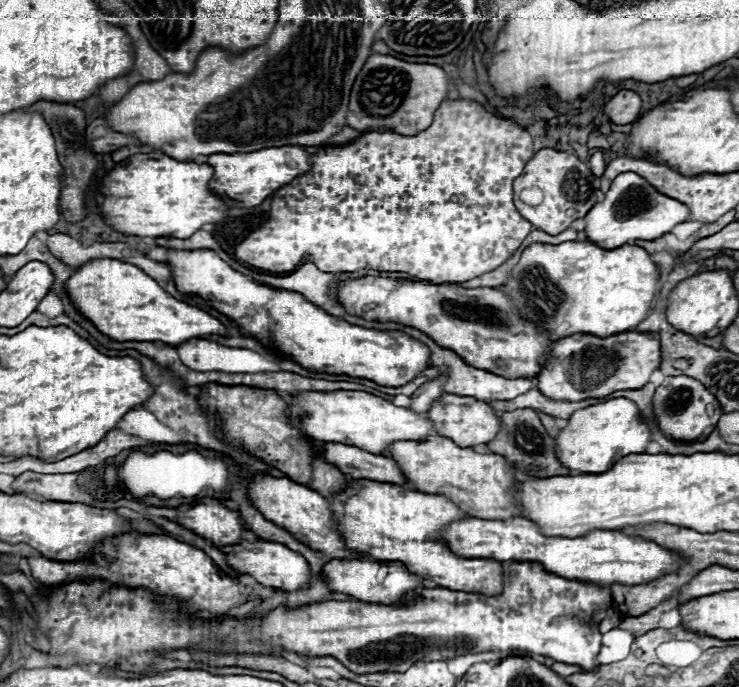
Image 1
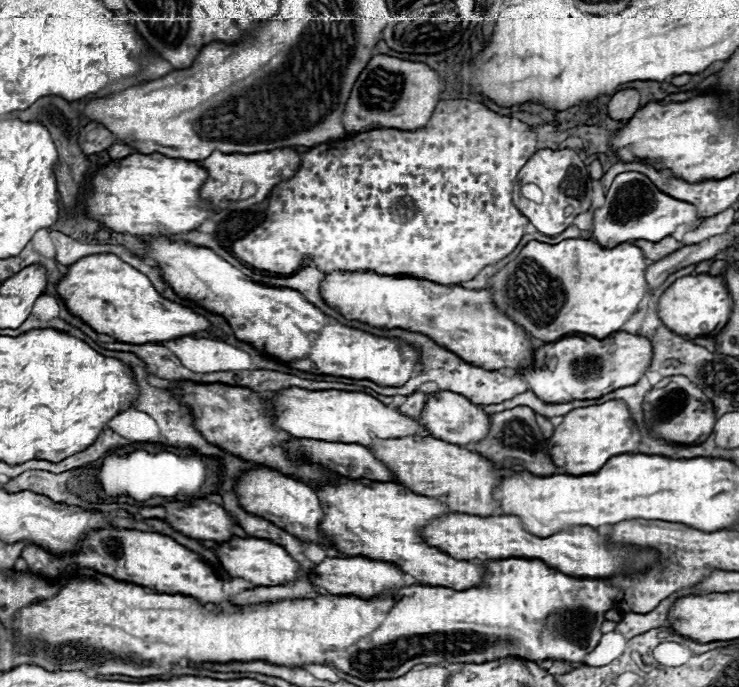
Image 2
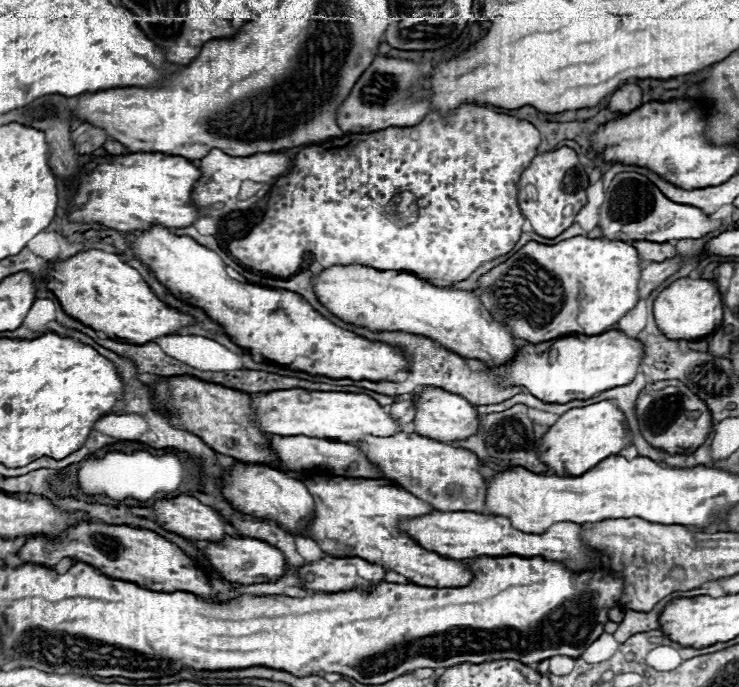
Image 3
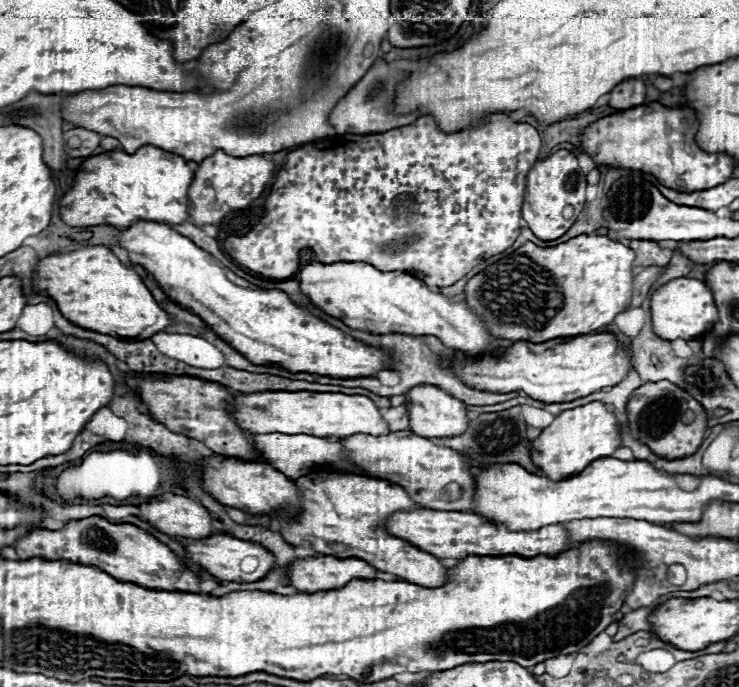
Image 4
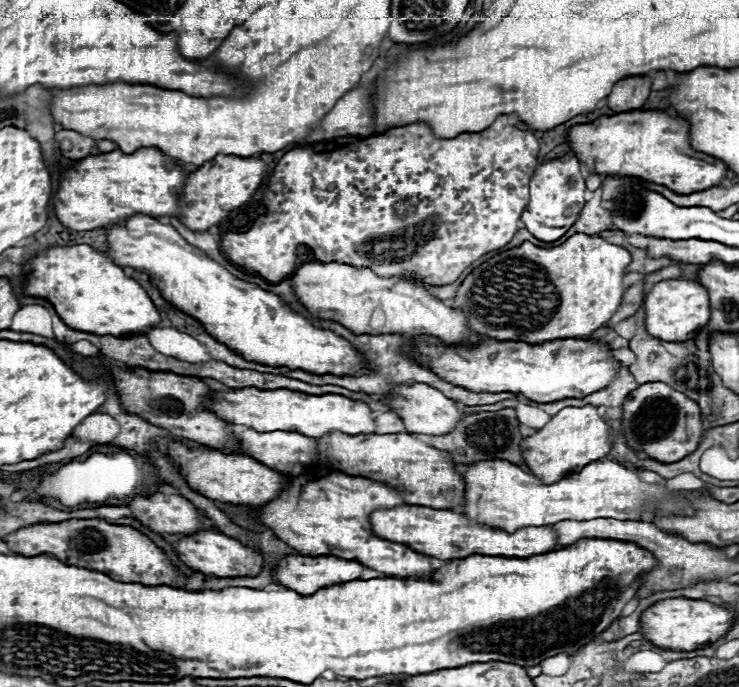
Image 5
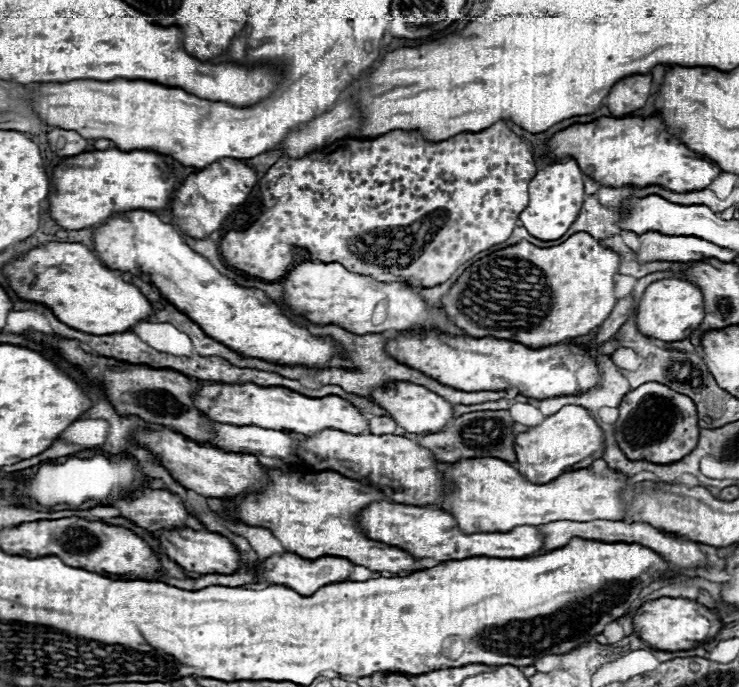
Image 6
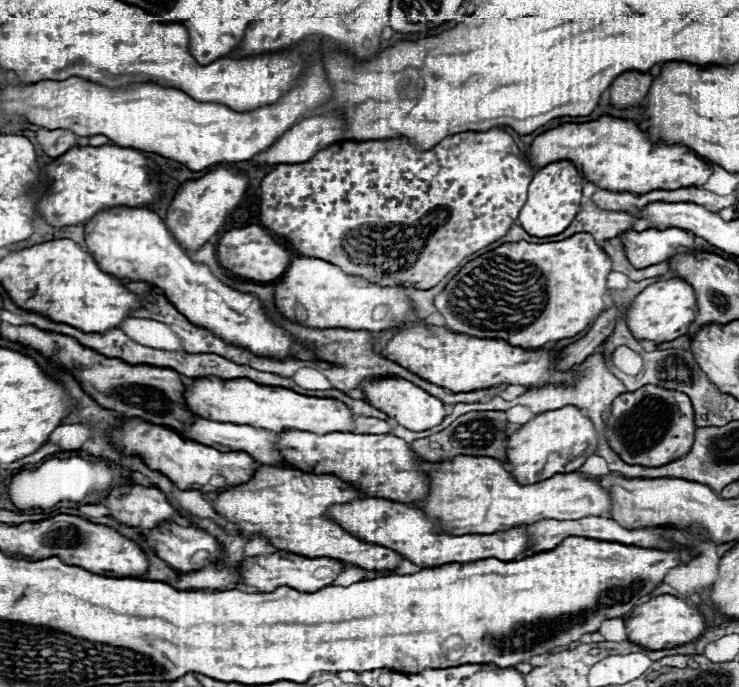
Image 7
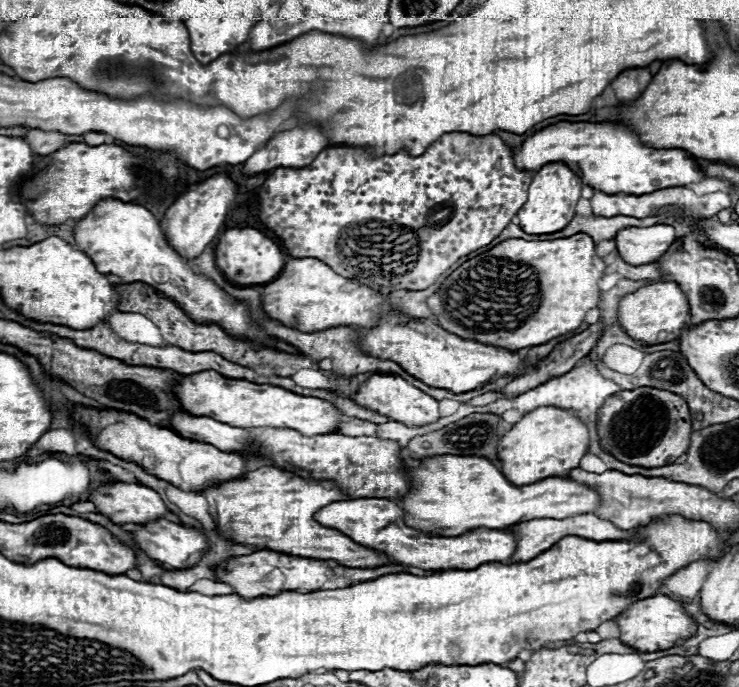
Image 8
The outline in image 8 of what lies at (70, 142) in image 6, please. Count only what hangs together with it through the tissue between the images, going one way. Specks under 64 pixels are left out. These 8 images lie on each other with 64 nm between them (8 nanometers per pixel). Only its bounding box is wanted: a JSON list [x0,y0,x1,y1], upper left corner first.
[20,128,68,154]

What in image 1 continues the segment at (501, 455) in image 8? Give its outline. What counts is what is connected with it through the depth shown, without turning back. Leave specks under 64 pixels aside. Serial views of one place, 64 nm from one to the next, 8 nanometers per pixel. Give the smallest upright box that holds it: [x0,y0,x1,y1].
[556,398,650,474]

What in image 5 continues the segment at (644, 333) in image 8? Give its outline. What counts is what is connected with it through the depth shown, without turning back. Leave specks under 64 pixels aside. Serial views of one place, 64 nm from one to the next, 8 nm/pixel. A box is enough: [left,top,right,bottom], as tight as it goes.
[644,280,710,342]

